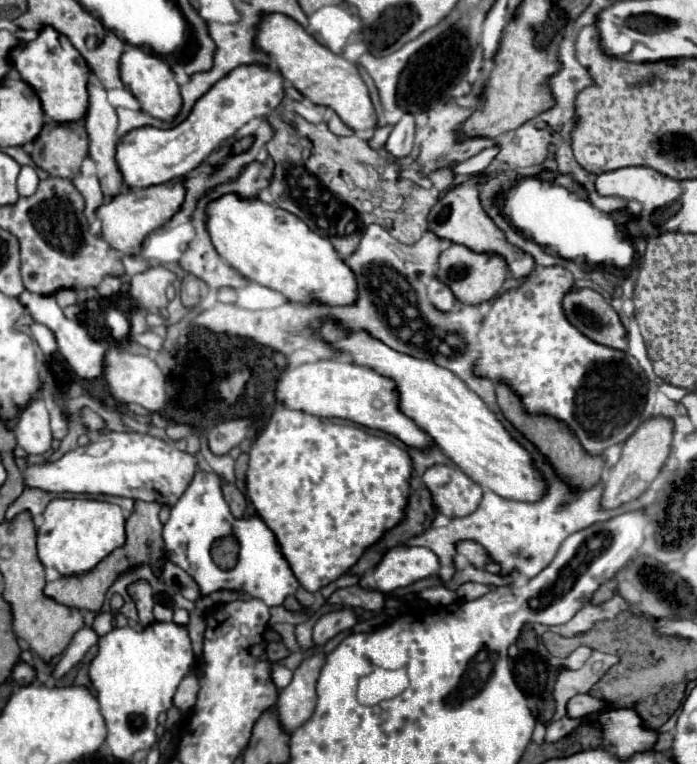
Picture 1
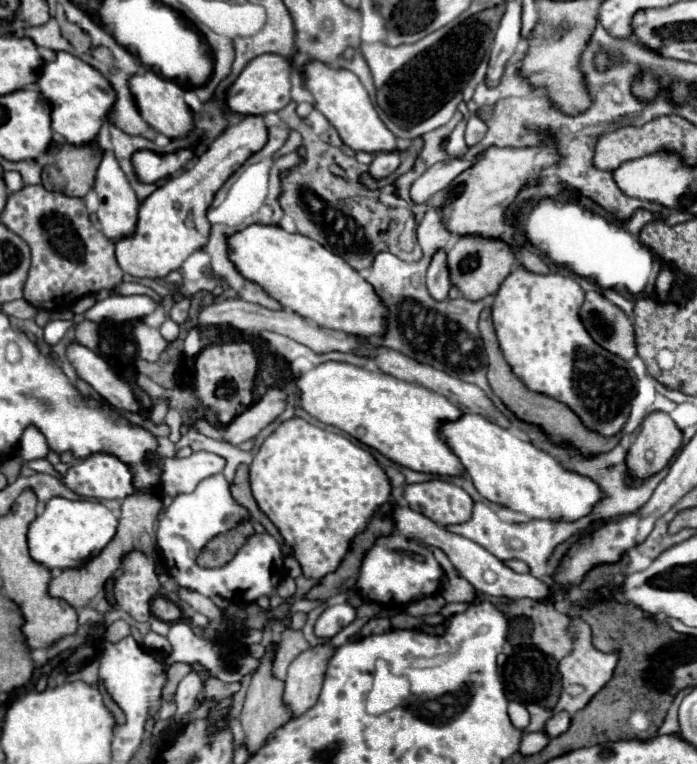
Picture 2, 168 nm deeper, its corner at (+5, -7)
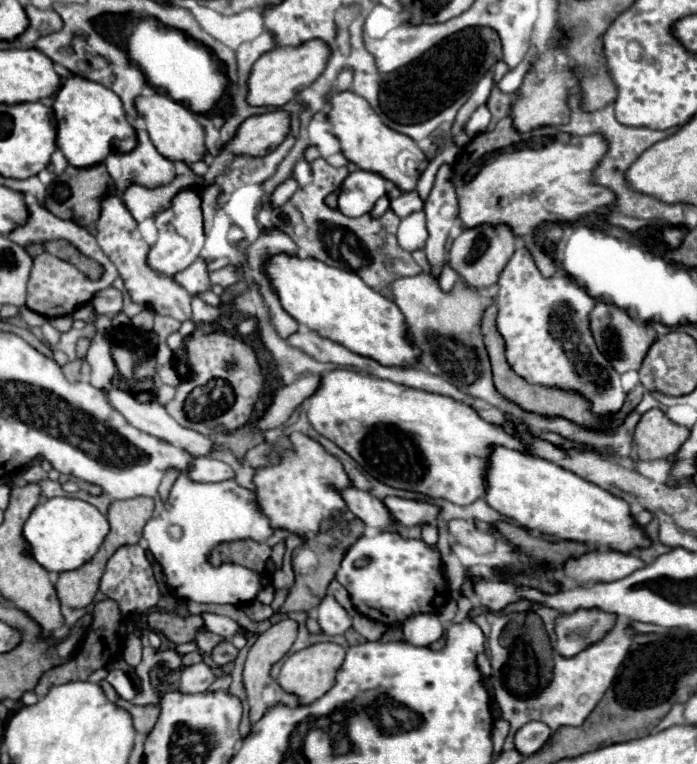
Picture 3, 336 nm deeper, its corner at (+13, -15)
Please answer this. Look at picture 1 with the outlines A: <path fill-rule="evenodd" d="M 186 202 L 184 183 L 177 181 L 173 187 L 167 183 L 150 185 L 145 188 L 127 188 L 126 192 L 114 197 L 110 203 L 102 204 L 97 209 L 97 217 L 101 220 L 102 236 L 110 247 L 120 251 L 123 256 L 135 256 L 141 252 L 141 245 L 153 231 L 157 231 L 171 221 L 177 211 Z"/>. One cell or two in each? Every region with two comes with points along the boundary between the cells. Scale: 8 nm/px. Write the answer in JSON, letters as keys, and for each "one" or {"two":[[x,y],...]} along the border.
{"A":"one"}

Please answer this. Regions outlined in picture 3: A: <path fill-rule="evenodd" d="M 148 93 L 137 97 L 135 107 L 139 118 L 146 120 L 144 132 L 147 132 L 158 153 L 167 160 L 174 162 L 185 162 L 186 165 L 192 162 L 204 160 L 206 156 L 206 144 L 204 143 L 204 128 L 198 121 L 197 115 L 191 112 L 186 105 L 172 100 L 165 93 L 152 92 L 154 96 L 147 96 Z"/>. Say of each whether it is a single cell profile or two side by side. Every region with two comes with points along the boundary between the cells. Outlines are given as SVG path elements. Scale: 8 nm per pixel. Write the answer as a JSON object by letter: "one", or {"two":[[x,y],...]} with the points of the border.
{"A":"one"}

